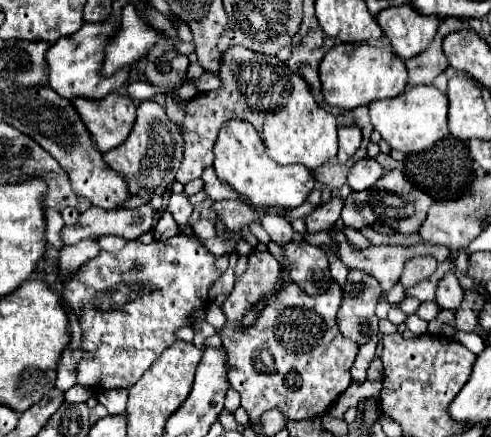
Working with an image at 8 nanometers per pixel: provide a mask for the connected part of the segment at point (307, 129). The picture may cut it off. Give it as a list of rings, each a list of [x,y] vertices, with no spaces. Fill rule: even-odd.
[[[239,44],[229,46],[221,54],[221,72],[217,74],[221,78],[221,88],[217,92],[199,92],[189,104],[187,104],[187,114],[181,124],[183,128],[183,138],[185,138],[185,158],[183,164],[177,172],[177,182],[187,184],[193,178],[199,178],[203,174],[203,168],[213,162],[213,146],[217,140],[217,130],[223,126],[227,120],[247,120],[255,126],[259,132],[267,154],[279,162],[279,164],[303,164],[309,170],[315,170],[323,162],[335,160],[337,156],[337,120],[331,112],[323,110],[313,94],[309,92],[309,84],[301,80],[295,72],[289,72],[285,68],[285,62],[281,62],[277,56],[265,56],[265,54],[255,54],[249,48],[243,48]]]

